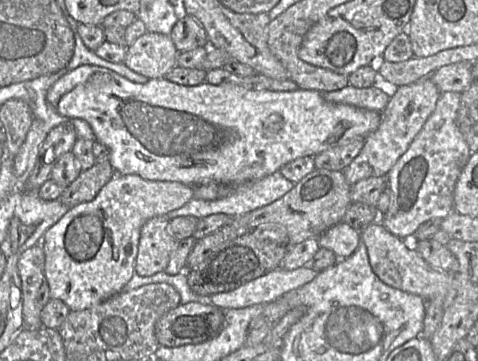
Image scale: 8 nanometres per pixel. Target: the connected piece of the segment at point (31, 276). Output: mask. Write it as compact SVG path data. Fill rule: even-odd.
M35 245L21 253L18 261L23 298L24 329L44 328L42 308L38 304L38 291L45 280L45 253L42 245Z

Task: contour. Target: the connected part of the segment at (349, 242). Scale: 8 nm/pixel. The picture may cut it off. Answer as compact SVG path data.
M339 222L317 237L320 247L333 251L339 259L351 256L360 243L359 230Z

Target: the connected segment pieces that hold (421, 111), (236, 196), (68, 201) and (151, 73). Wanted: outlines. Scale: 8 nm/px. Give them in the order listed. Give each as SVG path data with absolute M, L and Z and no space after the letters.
M430 78L398 87L381 112L378 128L366 137L364 147L358 156L342 171L347 182L352 186L370 177L386 176L398 159L407 151L435 110L441 93Z
M276 171L262 179L235 186L230 194L216 200L193 198L181 208L167 213L164 217L172 220L176 217L203 218L214 214L226 214L232 217L266 206L289 192L294 183Z
M100 162L80 173L77 179L65 188L59 201L69 209L92 201L99 191L114 177L115 171L110 162Z
M147 31L127 47L123 63L149 79L163 78L177 65L179 53L169 35Z

